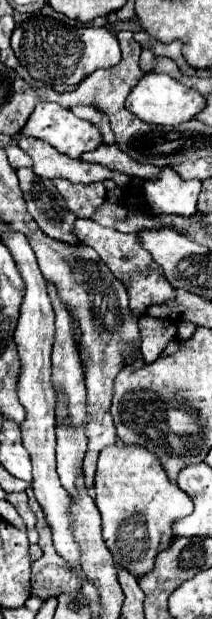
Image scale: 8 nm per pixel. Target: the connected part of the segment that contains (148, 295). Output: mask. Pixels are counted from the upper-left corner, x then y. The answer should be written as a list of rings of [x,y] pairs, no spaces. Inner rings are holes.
[[[143,275],[143,279],[135,279],[135,283],[127,287],[127,293],[131,311],[137,315],[143,315],[143,307],[147,307],[147,303],[163,303],[175,295],[169,281],[161,275]]]

